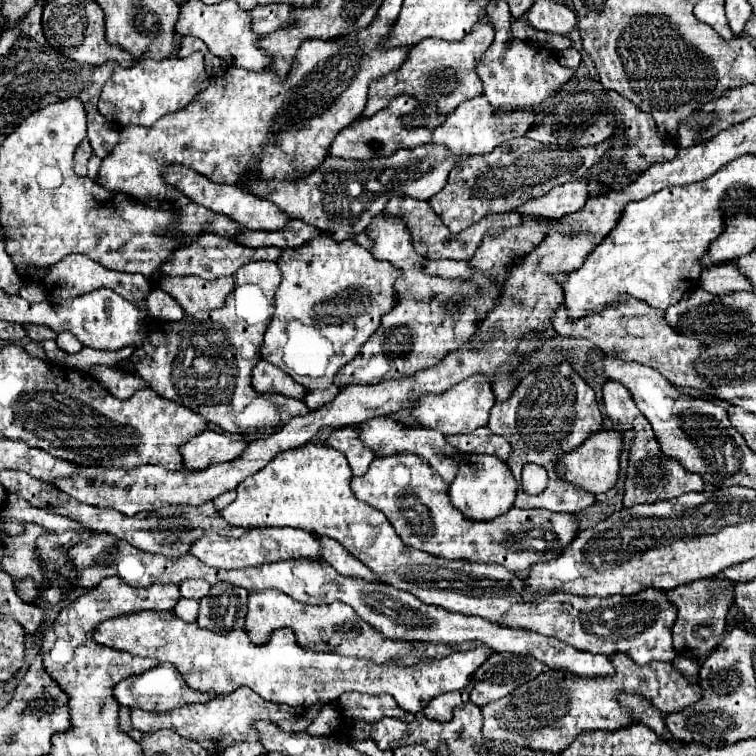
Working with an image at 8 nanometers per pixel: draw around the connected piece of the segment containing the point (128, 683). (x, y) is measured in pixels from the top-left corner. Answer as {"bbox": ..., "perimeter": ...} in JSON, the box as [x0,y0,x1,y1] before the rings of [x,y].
{"bbox":[113,664,215,712],"perimeter":[[[157,664],[155,668],[139,674],[139,676],[131,676],[127,680],[121,680],[115,688],[113,688],[113,696],[119,702],[119,706],[127,706],[127,708],[141,708],[145,712],[171,712],[175,708],[193,704],[193,702],[207,702],[211,698],[215,698],[215,694],[211,692],[195,692],[191,690],[185,682],[183,676],[179,674],[179,670],[173,664]]]}

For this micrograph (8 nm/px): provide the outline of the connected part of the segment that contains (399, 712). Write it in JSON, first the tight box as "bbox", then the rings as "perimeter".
{"bbox":[337,692,413,724],"perimeter":[[[345,692],[339,696],[337,706],[345,718],[363,720],[367,724],[377,724],[381,718],[391,716],[405,722],[411,722],[413,714],[399,708],[395,698],[391,696],[369,696],[359,692]]]}

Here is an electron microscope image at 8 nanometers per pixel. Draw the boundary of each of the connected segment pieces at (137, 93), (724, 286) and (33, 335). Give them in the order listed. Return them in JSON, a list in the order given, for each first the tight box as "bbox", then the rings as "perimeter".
[{"bbox":[97,54,207,126],"perimeter":[[[191,54],[187,58],[171,56],[163,62],[141,60],[131,68],[121,68],[119,62],[113,62],[113,64],[115,64],[113,74],[101,90],[97,108],[99,108],[99,114],[115,126],[125,126],[125,124],[151,126],[165,114],[185,108],[191,100],[197,98],[199,90],[207,86],[203,54]]]},{"bbox":[701,260,753,294],"perimeter":[[[731,260],[727,264],[703,270],[701,288],[713,294],[727,294],[735,290],[753,290],[753,284],[743,272],[739,272],[735,260]]]},{"bbox":[25,326,57,342],"perimeter":[[[25,326],[25,330],[27,330],[27,336],[29,336],[31,340],[35,340],[35,342],[55,340],[55,338],[57,338],[57,334],[55,334],[53,330],[47,330],[47,328],[43,328],[43,326]]]}]

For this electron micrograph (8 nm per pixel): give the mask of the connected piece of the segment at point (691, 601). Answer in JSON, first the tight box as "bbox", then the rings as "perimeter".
{"bbox":[669,576,735,662],"perimeter":[[[717,576],[703,578],[691,584],[683,584],[675,590],[669,590],[669,598],[673,598],[673,604],[679,608],[679,616],[673,626],[673,648],[677,656],[703,662],[719,646],[721,634],[725,632],[727,612],[735,598],[733,582],[727,578],[717,578]]]}

